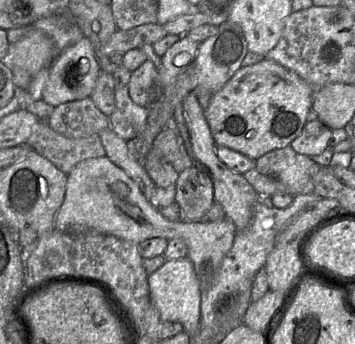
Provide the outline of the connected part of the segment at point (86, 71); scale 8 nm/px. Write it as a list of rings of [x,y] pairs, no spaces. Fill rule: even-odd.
[[[83,37],[77,43],[58,52],[46,67],[46,72],[47,79],[41,89],[41,99],[47,104],[56,107],[63,103],[91,97],[101,73],[101,66],[91,40]],[[75,64],[77,65],[75,66]],[[78,69],[79,72],[69,81],[72,77],[70,72]]]

